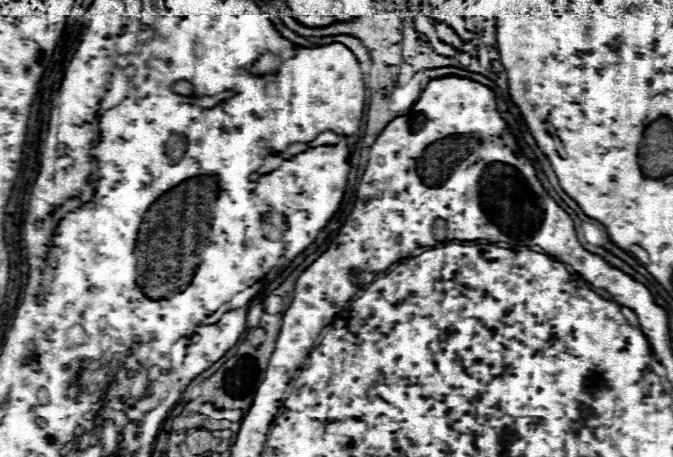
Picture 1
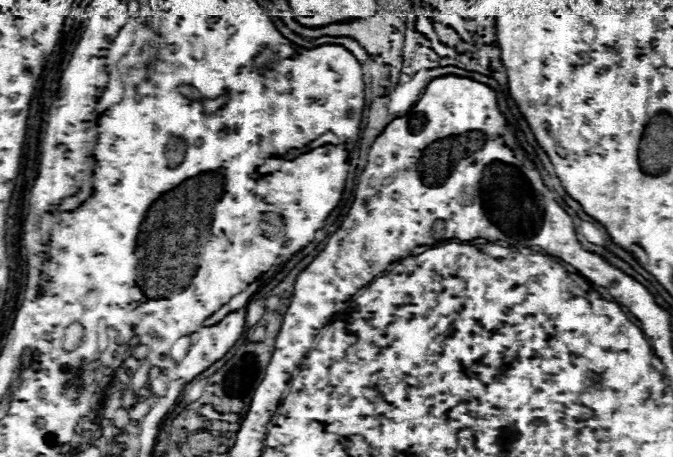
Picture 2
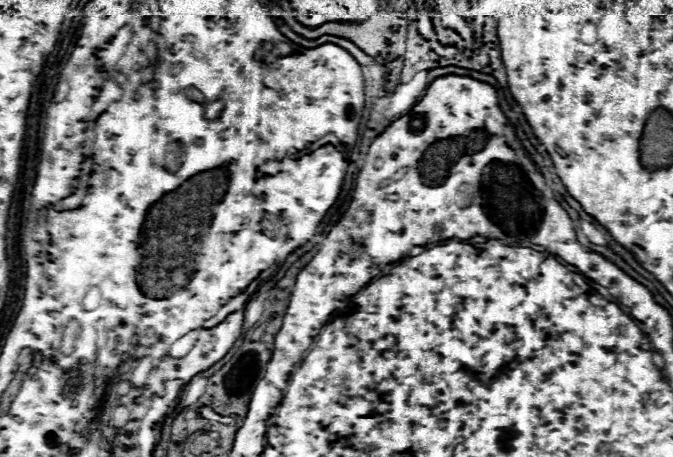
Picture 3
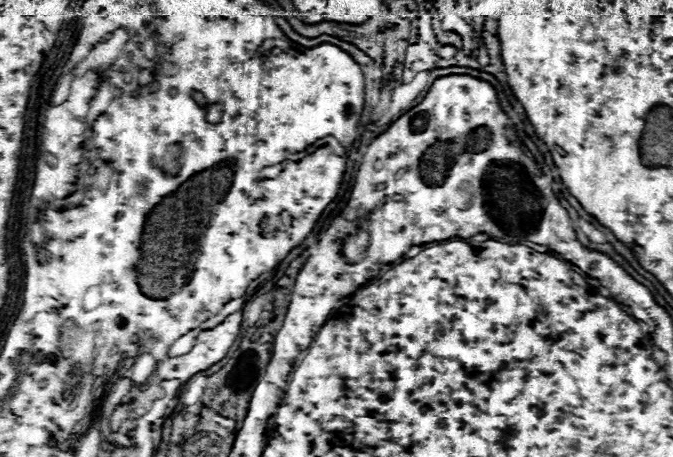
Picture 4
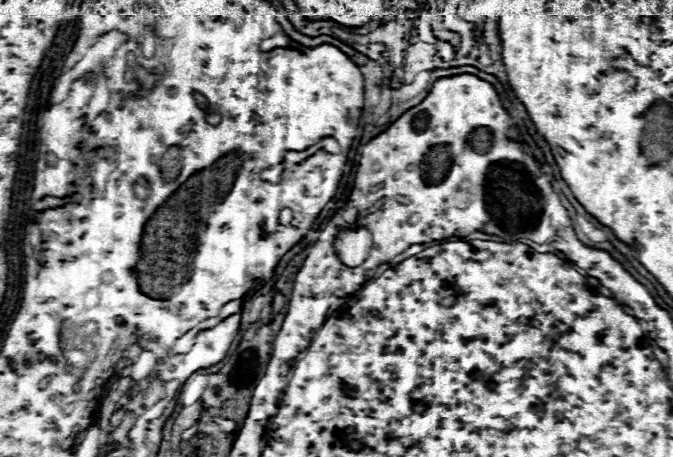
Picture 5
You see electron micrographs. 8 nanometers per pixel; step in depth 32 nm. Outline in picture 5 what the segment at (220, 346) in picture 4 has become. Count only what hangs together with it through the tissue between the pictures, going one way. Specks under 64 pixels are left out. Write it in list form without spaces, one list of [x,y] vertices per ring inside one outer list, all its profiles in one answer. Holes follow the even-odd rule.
[[[234,314],[226,320],[222,320],[220,324],[216,324],[214,328],[200,330],[196,334],[196,342],[194,342],[192,350],[186,354],[178,354],[178,362],[176,362],[176,366],[172,366],[172,376],[178,378],[180,382],[184,382],[196,370],[218,364],[226,356],[226,352],[238,332],[238,326],[240,326],[240,318],[238,318],[238,314]]]

